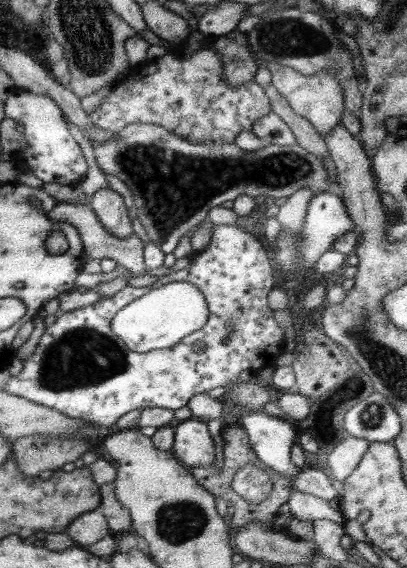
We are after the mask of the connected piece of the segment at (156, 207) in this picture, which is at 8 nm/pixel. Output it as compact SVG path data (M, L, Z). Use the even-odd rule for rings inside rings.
M92 123L92 128L82 135L92 143L92 151L100 171L118 177L132 193L133 205L136 207L138 221L150 241L154 242L165 253L173 253L180 239L201 223L212 207L218 207L226 201L235 201L244 195L250 198L288 198L300 189L312 189L312 192L331 192L328 171L314 154L302 149L300 145L268 145L248 152L234 142L218 144L194 144L184 140L165 127L138 123L124 126L120 132L110 132Z

